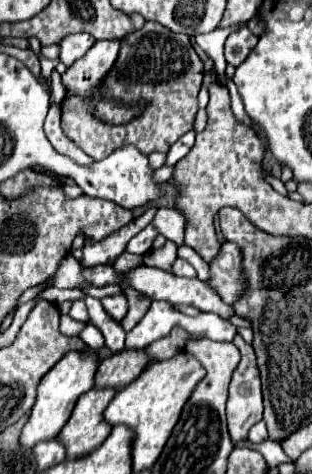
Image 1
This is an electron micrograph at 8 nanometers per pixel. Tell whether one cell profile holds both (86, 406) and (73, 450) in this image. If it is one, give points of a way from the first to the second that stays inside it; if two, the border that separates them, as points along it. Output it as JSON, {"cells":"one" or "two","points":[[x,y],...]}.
{"cells":"one","points":[[81,441]]}

